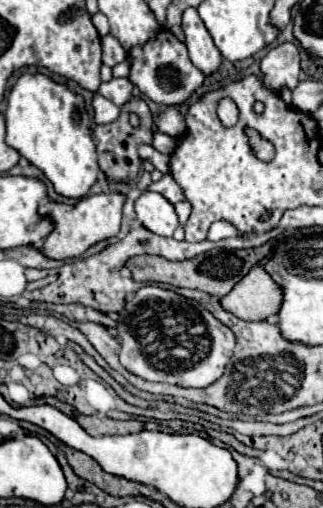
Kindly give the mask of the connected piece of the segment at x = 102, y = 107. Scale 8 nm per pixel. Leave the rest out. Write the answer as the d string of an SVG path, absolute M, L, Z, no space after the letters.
M96 93L96 97L94 97L94 119L96 119L96 123L98 125L114 123L114 119L118 119L118 115L120 115L120 109L112 101L108 101L106 97Z

